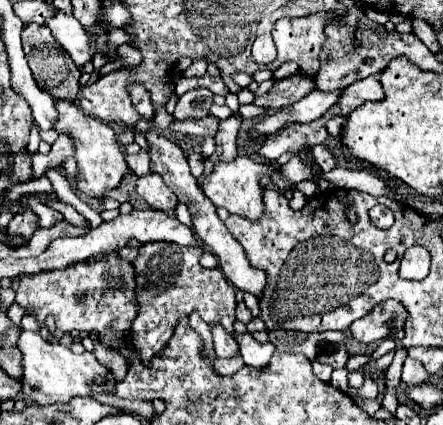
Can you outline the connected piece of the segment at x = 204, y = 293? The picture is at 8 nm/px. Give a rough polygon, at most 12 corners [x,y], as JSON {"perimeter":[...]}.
{"perimeter":[[150,242],[132,262],[144,364],[178,318],[234,332],[236,290],[202,248]]}

